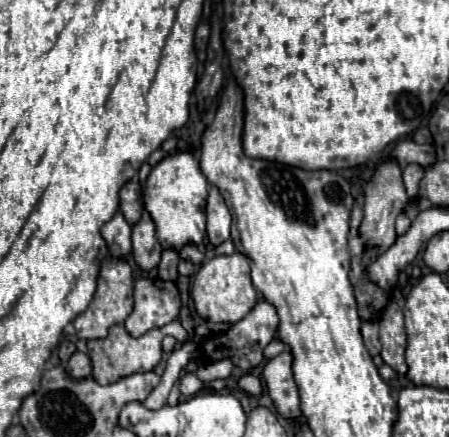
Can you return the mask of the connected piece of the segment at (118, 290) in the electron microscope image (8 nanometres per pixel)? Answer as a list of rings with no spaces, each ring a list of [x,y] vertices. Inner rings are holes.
[[[107,256],[103,260],[103,264],[101,264],[101,272],[99,272],[99,278],[97,278],[97,290],[95,290],[93,302],[89,304],[89,308],[83,314],[79,314],[73,320],[73,326],[75,326],[79,338],[85,338],[85,340],[105,338],[109,326],[117,324],[117,322],[123,322],[131,314],[131,310],[133,310],[133,276],[131,276],[131,266],[125,260],[121,260],[121,258]]]

